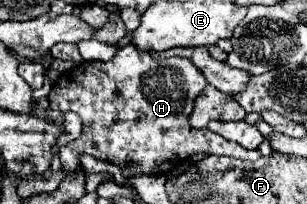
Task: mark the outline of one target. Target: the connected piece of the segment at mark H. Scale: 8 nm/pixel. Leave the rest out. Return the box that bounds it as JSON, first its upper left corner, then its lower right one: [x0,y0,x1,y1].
[48,45,262,175]

